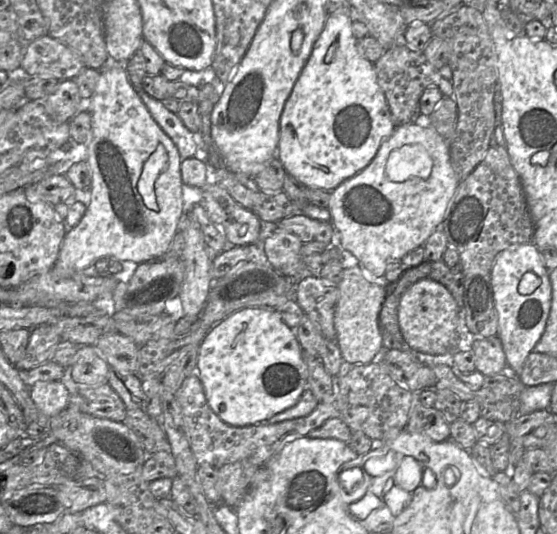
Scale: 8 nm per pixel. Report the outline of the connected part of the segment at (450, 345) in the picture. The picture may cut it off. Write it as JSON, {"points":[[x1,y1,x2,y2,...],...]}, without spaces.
{"points":[[429,277,414,282,402,294,397,314,401,334,412,349,431,355,453,355,458,351,457,305,443,284]]}

